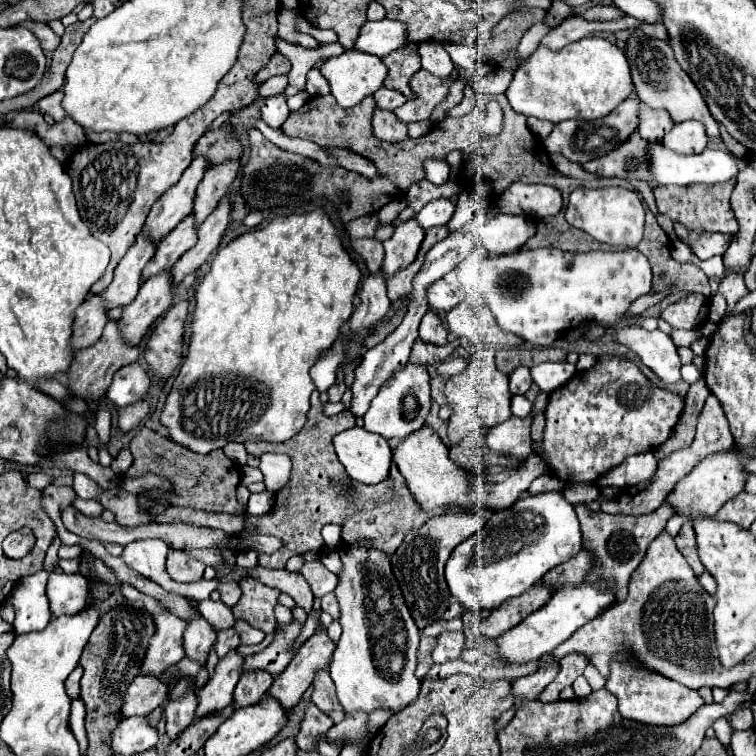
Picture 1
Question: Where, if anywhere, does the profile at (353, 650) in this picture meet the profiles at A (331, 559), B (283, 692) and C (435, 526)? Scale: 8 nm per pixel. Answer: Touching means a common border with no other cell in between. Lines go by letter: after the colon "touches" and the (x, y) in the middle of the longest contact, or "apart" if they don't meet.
A: touches (341, 562)
B: touches (332, 656)
C: touches (407, 605)

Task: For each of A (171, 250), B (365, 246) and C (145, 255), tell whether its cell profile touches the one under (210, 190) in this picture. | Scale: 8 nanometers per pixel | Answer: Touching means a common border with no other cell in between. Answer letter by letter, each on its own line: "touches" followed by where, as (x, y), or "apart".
A: touches (195, 218)
B: apart
C: apart

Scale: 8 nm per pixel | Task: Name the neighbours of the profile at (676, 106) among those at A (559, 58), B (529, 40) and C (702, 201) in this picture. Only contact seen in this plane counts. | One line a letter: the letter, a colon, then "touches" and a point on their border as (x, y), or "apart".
A: touches (629, 68)
B: apart
C: apart

